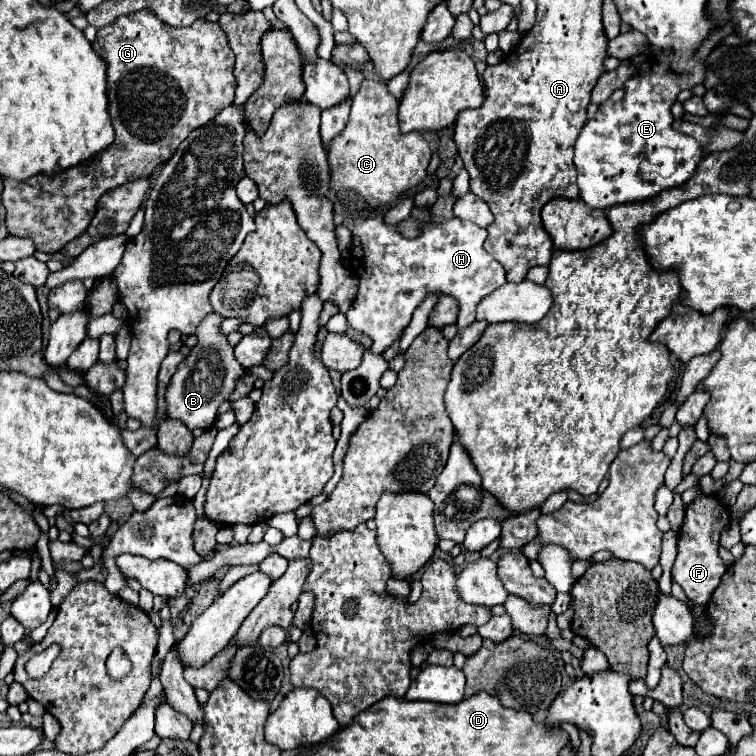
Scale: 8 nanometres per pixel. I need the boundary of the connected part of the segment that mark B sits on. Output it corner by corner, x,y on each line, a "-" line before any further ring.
211,312
199,324
195,336
197,344
191,348
189,356
177,366
169,386
167,386
167,416
181,420
189,430
195,428
211,428
217,418
217,408
221,402
229,400
231,392
235,390
239,378
245,374
245,368
235,360
233,346
229,344
227,336
221,332
223,316

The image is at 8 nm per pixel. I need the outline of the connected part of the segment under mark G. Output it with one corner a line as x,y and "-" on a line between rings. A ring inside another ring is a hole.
139,10
125,16
119,16
113,24
103,26
97,32
93,50
107,62
107,98
109,114
115,128
115,140
103,152
91,156
89,160
61,170
57,174
37,174
25,182
15,182
3,178
3,206
7,210
7,230
11,236
31,238
37,250
55,254
67,242
83,234
89,222
95,216
95,206
101,194
111,188
117,188
133,178
147,178
157,172
157,166
167,162
177,146
193,132
195,128
211,122
223,108
233,102
235,94
235,76
233,64
235,54
227,44
225,32
217,22
195,20
187,28
173,28
159,20
151,10

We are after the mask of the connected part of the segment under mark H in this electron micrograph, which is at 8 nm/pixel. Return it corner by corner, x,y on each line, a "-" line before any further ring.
415,208
411,214
421,222
421,234
415,240
407,240
395,226
387,226
381,214
353,230
353,270
359,278
359,292
347,312
347,322
351,328
371,336
375,354
385,352
407,328
413,310
427,292
457,298
457,326
465,328
475,320
479,300
505,282
503,266
483,250
487,230
457,218
441,226
429,226
429,210
425,208

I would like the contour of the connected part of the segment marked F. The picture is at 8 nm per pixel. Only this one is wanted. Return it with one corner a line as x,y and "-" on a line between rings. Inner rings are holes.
699,494
685,510
685,522
679,532
677,560
673,564
673,580
683,588
687,598
695,606
705,606
711,600
713,590
719,586
721,576
725,574
725,564
719,558
719,534
731,522
731,514
723,502
715,496

